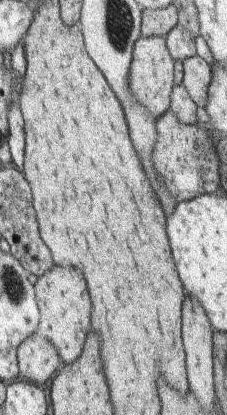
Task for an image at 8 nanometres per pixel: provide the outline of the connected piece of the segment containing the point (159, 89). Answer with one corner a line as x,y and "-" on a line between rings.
141,36
134,45
129,68
129,91
154,119
168,112
174,84
174,63
169,55
165,39
161,36

